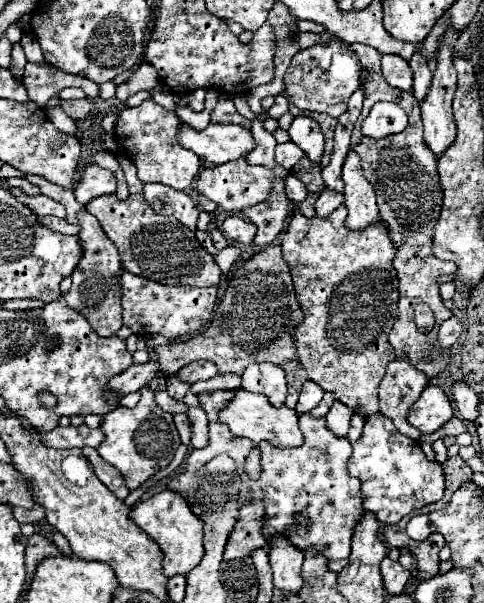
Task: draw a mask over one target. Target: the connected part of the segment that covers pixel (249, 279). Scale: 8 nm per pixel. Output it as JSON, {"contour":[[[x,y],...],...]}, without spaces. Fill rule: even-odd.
{"contour":[[[272,244],[252,256],[242,268],[234,272],[228,288],[214,310],[208,328],[192,338],[176,340],[172,346],[156,346],[160,370],[176,372],[194,360],[210,360],[222,374],[242,374],[254,362],[272,362],[286,372],[288,380],[288,408],[296,408],[302,384],[308,380],[294,344],[294,332],[302,324],[304,312],[300,310],[296,290],[292,284],[290,268],[282,258],[278,244]]]}

